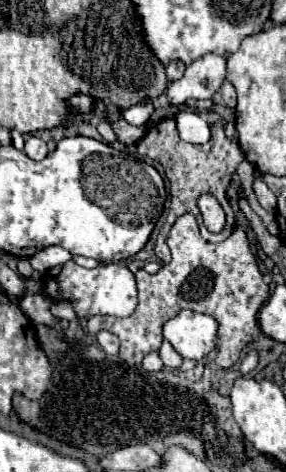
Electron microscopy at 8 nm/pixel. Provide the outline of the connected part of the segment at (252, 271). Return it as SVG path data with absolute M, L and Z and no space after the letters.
M183 213L175 221L175 225L171 227L171 233L167 237L167 245L169 245L171 255L173 255L171 263L163 265L159 269L159 273L155 273L155 275L149 275L145 269L139 269L135 273L135 277L137 277L137 289L139 289L139 305L137 305L135 313L129 315L129 317L125 317L125 319L119 319L119 317L91 317L87 321L87 333L89 335L97 335L103 329L115 333L121 339L119 357L125 363L135 365L135 363L141 363L147 353L159 351L161 341L163 341L163 333L161 333L163 325L169 319L173 319L173 315L177 315L181 309L195 309L199 313L207 313L211 317L215 317L219 321L219 343L217 343L217 359L215 361L223 369L233 367L239 361L241 351L245 349L245 345L249 341L257 339L257 321L255 321L255 315L257 315L259 307L263 305L263 301L269 297L269 287L263 281L263 275L259 273L259 267L257 267L255 255L249 249L249 241L247 241L245 231L239 225L235 225L233 233L225 241L221 241L221 243L209 243L209 241L205 241L201 237L195 215L193 213Z

